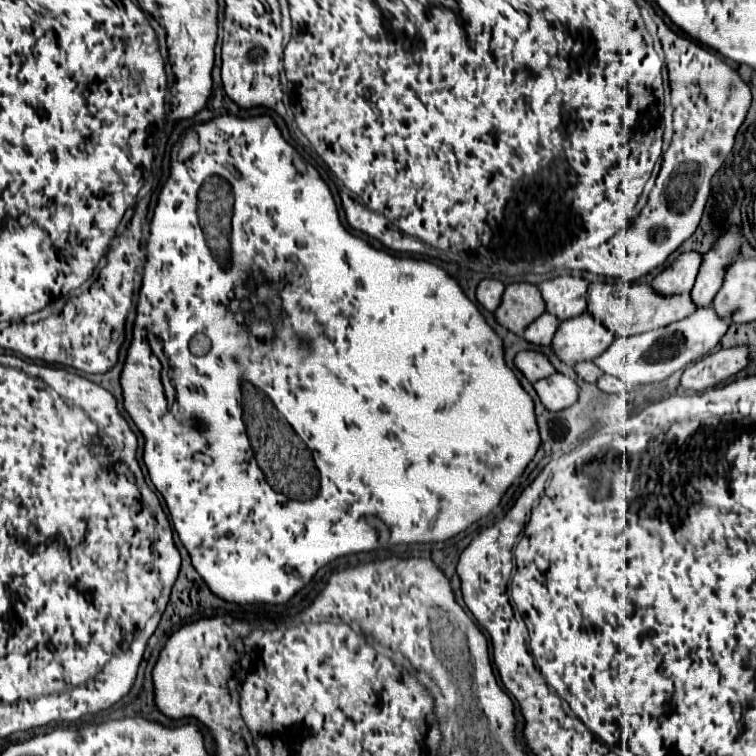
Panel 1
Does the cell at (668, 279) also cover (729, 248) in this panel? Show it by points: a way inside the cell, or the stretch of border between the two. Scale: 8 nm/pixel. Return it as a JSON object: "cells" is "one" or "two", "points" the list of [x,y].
{"cells":"two","points":[[690,293],[693,289],[693,286],[695,285],[700,265],[703,263],[703,257]]}

